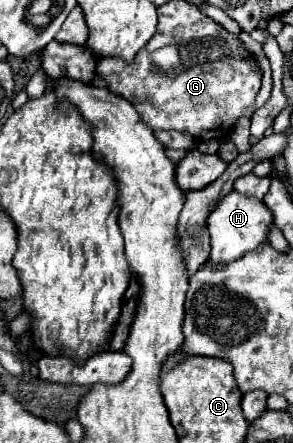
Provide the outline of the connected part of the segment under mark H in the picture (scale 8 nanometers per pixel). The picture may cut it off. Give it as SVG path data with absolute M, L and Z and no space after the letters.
M235 190L225 194L213 208L207 220L209 238L211 238L211 250L209 250L209 262L211 264L229 264L233 260L239 260L243 254L255 250L261 242L267 242L267 228L273 222L273 214L269 208L253 198L247 198Z

